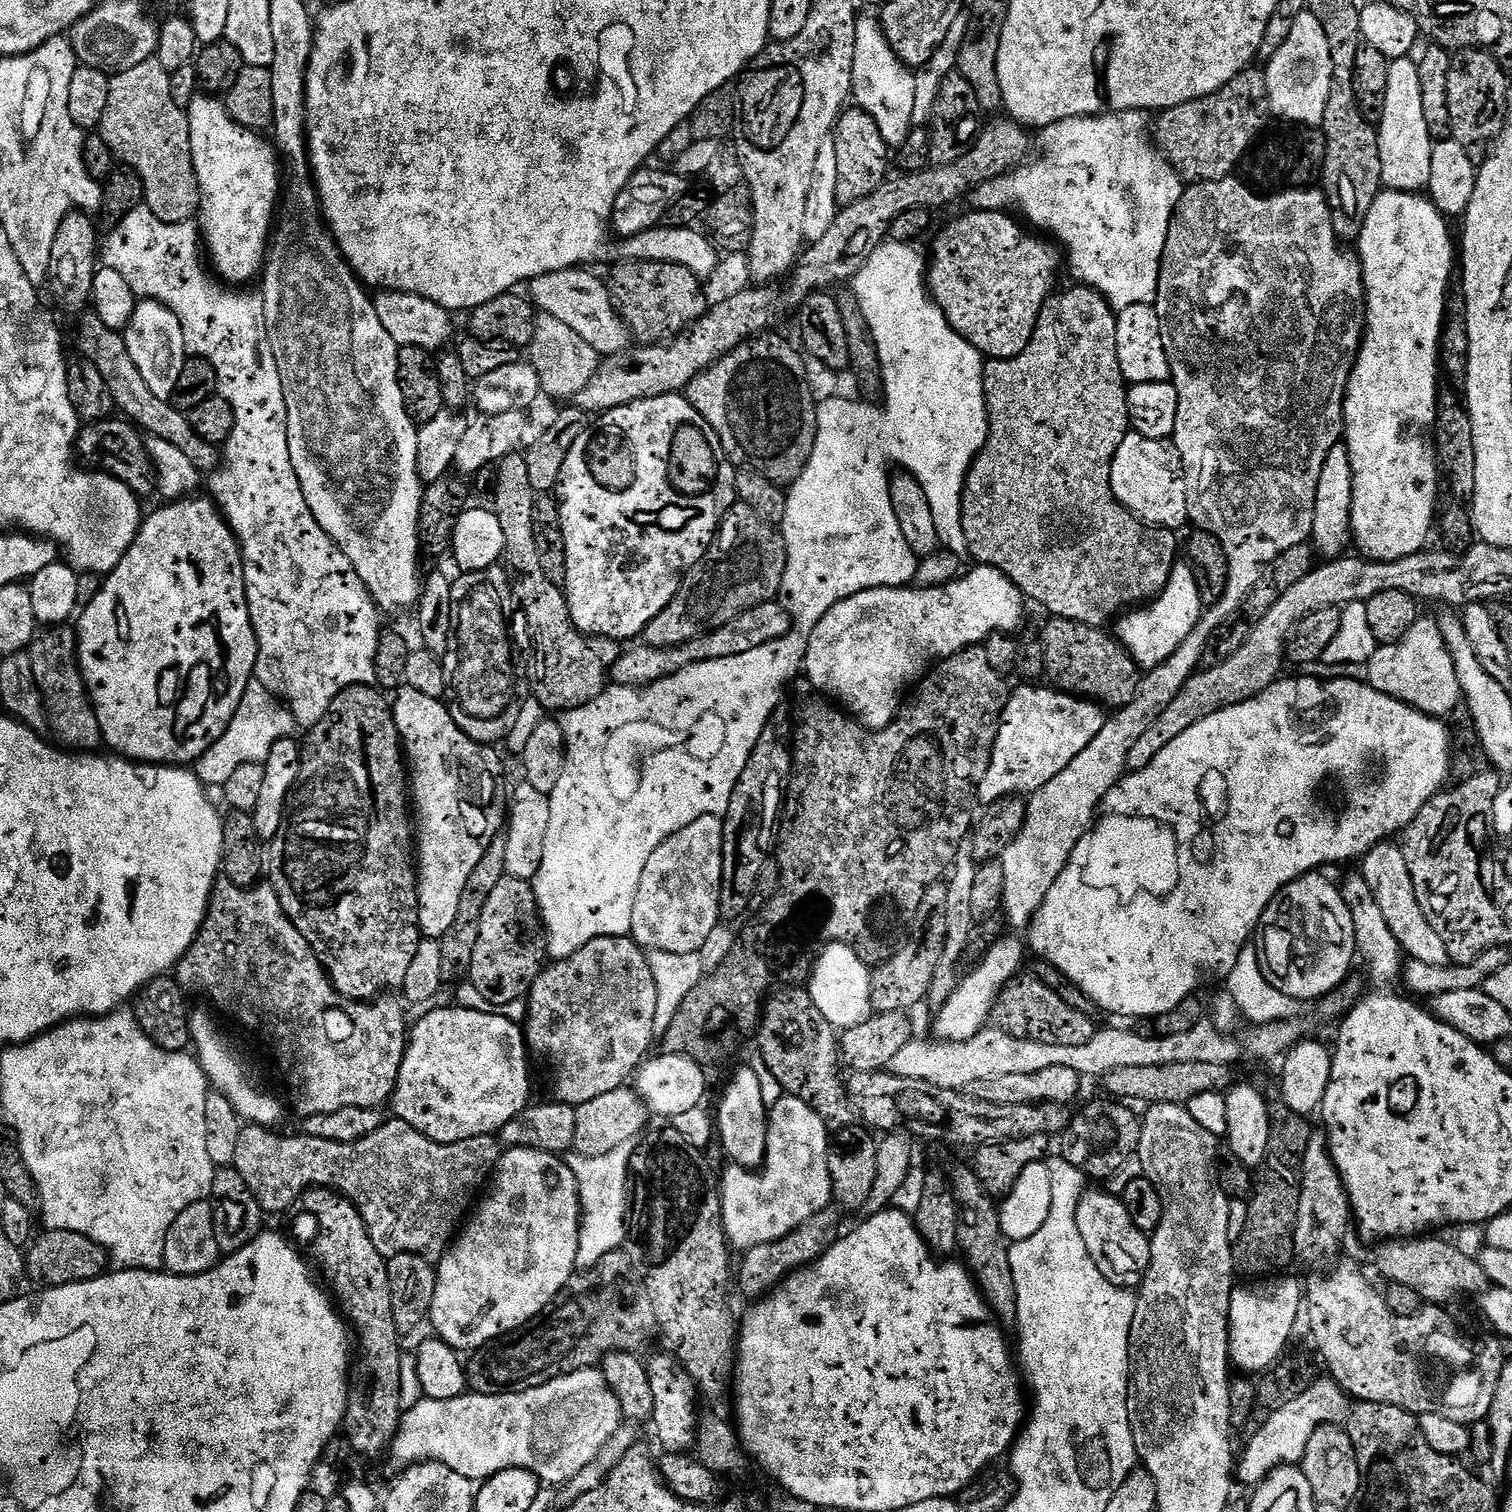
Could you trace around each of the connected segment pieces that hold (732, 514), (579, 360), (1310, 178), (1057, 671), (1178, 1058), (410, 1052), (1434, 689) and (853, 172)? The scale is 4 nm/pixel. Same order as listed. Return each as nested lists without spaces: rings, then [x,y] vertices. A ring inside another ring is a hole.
[[[735,503],[724,515],[716,541],[708,553],[684,574],[678,594],[646,626],[642,640],[650,648],[679,648],[680,645],[705,636],[726,622],[734,622],[738,614],[781,595],[780,587],[786,574],[786,542],[781,529],[767,524],[750,506]]]
[[[540,312],[536,317],[531,352],[530,362],[540,379],[541,393],[545,397],[553,396],[556,400],[564,400],[560,402],[571,401],[580,390],[585,389],[590,378],[594,378],[602,359],[600,353],[594,350],[594,346],[574,334],[574,330],[566,326],[566,322],[558,322],[558,318],[545,312]]]
[[[1291,122],[1274,124],[1265,127],[1264,131],[1260,132],[1249,146],[1248,153],[1245,154],[1242,161],[1243,179],[1249,185],[1260,190],[1267,190],[1272,194],[1295,192],[1313,187],[1324,175],[1328,143],[1323,131],[1311,124],[1293,124]]]
[[[1055,618],[1047,621],[1044,633],[1040,640],[1044,643],[1044,668],[1053,685],[1061,692],[1086,700],[1094,700],[1097,704],[1108,710],[1125,708],[1134,702],[1134,694],[1138,694],[1138,686],[1142,669],[1134,662],[1134,658],[1124,649],[1123,644],[1116,639],[1115,635],[1109,634],[1104,628],[1091,628],[1082,622],[1073,620],[1057,620]]]
[[[1205,1022],[1194,1026],[1194,1030],[1189,1030],[1186,1034],[1178,1034],[1175,1038],[1142,1038],[1136,1030],[1127,1032],[1124,1028],[1101,1027],[1094,1034],[1094,1038],[1086,1042],[1086,1046],[1046,1046],[1046,1042],[1030,1042],[1014,1038],[1014,1034],[1003,1032],[1001,1028],[985,1026],[968,1041],[927,1044],[924,1040],[913,1039],[896,1055],[890,1068],[893,1073],[904,1079],[922,1079],[933,1083],[934,1086],[968,1090],[971,1089],[971,1084],[973,1087],[990,1078],[1006,1078],[1010,1074],[1038,1074],[1038,1070],[1050,1070],[1050,1066],[1070,1066],[1070,1070],[1080,1073],[1084,1078],[1088,1076],[1103,1078],[1106,1074],[1110,1074],[1110,1070],[1122,1070],[1126,1066],[1170,1066],[1174,1062],[1210,1062],[1235,1066],[1244,1052],[1243,1046],[1235,1040],[1236,1038],[1235,1035],[1218,1031],[1215,1024]]]
[[[447,1006],[422,1015],[411,1025],[410,1039],[390,1105],[396,1111],[393,1112],[395,1119],[404,1120],[414,1126],[414,1130],[439,1144],[453,1144],[466,1138],[499,1133],[500,1128],[527,1108],[533,1099],[532,1080],[528,1077],[530,1049],[521,1025],[507,1020],[503,1014],[496,1013],[495,1016],[492,1013],[495,1011],[484,1011],[488,1012]]]
[[[1417,618],[1414,626],[1410,626],[1408,633],[1397,644],[1379,645],[1376,653],[1368,659],[1366,671],[1368,671],[1368,676],[1366,675],[1367,683],[1371,684],[1374,690],[1378,690],[1387,696],[1393,696],[1395,700],[1409,704],[1412,708],[1416,708],[1419,712],[1424,712],[1428,716],[1448,718],[1448,715],[1456,707],[1461,707],[1462,697],[1460,695],[1458,674],[1454,670],[1454,658],[1442,638],[1439,623],[1435,619],[1424,620],[1424,618]]]
[[[858,106],[849,107],[841,112],[840,117],[836,119],[831,139],[834,142],[834,150],[838,150],[840,181],[836,197],[841,206],[853,204],[874,194],[874,190],[878,190],[878,186],[882,186],[885,180],[889,179],[890,149],[882,134],[878,134],[878,125],[874,123],[874,118],[870,118],[870,114],[866,114]]]

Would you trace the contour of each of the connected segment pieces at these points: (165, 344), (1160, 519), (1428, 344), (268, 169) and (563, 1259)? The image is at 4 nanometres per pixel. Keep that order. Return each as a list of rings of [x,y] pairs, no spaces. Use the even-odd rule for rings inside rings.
[[[141,299],[122,335],[130,350],[130,358],[134,358],[134,366],[138,366],[142,378],[146,378],[146,386],[150,386],[150,391],[158,398],[171,401],[186,359],[180,319],[165,304]]]
[[[1129,431],[1128,437],[1114,454],[1110,482],[1118,502],[1133,512],[1145,524],[1158,528],[1180,530],[1188,519],[1188,487],[1184,481],[1184,468],[1175,444],[1168,440],[1146,438]]]
[[[1384,190],[1384,191],[1381,191],[1381,193],[1380,193],[1380,195],[1378,195],[1378,196],[1376,196],[1376,197],[1375,197],[1375,198],[1374,198],[1374,202],[1373,202],[1373,203],[1372,203],[1372,205],[1371,205],[1371,206],[1370,206],[1370,214],[1366,214],[1366,218],[1365,218],[1365,219],[1364,219],[1364,225],[1363,225],[1363,226],[1362,226],[1362,234],[1361,234],[1361,235],[1360,235],[1360,238],[1359,238],[1359,241],[1358,241],[1358,252],[1359,252],[1359,258],[1360,258],[1360,265],[1361,265],[1361,266],[1362,266],[1362,274],[1363,274],[1363,275],[1364,275],[1364,294],[1365,294],[1365,297],[1366,297],[1366,319],[1365,319],[1365,322],[1364,322],[1364,341],[1362,341],[1362,343],[1361,343],[1361,344],[1360,344],[1360,352],[1359,352],[1359,353],[1358,353],[1358,354],[1357,354],[1357,356],[1356,356],[1356,365],[1354,365],[1354,366],[1353,366],[1353,367],[1352,367],[1352,377],[1350,377],[1350,379],[1348,379],[1348,393],[1347,393],[1347,394],[1346,394],[1346,398],[1345,398],[1345,399],[1344,399],[1344,435],[1343,435],[1343,437],[1342,437],[1342,440],[1343,440],[1343,443],[1345,443],[1345,444],[1347,444],[1347,445],[1348,445],[1348,453],[1349,453],[1349,454],[1350,454],[1350,470],[1351,470],[1351,471],[1352,471],[1352,477],[1353,477],[1353,478],[1354,478],[1354,494],[1353,494],[1353,495],[1352,495],[1352,505],[1351,505],[1351,506],[1350,506],[1350,518],[1351,518],[1351,519],[1352,519],[1352,539],[1353,539],[1353,541],[1354,541],[1354,548],[1355,548],[1355,551],[1356,551],[1356,552],[1357,552],[1357,553],[1359,553],[1359,555],[1361,555],[1361,556],[1363,556],[1363,557],[1364,557],[1364,559],[1366,559],[1366,560],[1397,560],[1397,559],[1398,559],[1398,558],[1406,558],[1406,557],[1407,557],[1407,556],[1409,556],[1409,555],[1410,555],[1410,554],[1414,554],[1414,553],[1415,553],[1415,552],[1419,552],[1419,551],[1421,551],[1421,549],[1423,549],[1423,548],[1424,548],[1424,547],[1425,547],[1425,545],[1427,545],[1427,544],[1424,544],[1424,543],[1426,543],[1426,542],[1427,542],[1427,540],[1428,540],[1428,535],[1430,535],[1430,534],[1431,534],[1431,532],[1432,532],[1432,535],[1433,535],[1433,532],[1434,532],[1434,521],[1435,521],[1435,520],[1436,520],[1436,519],[1437,519],[1437,516],[1438,516],[1438,507],[1437,507],[1437,508],[1436,508],[1436,499],[1438,499],[1438,498],[1439,498],[1439,496],[1440,496],[1440,488],[1441,488],[1441,492],[1442,492],[1442,473],[1441,473],[1441,471],[1440,471],[1440,466],[1439,466],[1439,463],[1438,463],[1438,461],[1437,461],[1437,458],[1436,458],[1436,445],[1435,445],[1435,443],[1434,443],[1434,429],[1435,429],[1435,426],[1436,426],[1436,393],[1437,393],[1437,391],[1438,391],[1438,383],[1437,383],[1437,384],[1436,384],[1436,368],[1437,368],[1437,372],[1438,372],[1438,365],[1439,365],[1439,364],[1440,364],[1440,363],[1441,363],[1441,359],[1440,359],[1440,331],[1441,331],[1441,330],[1442,330],[1442,329],[1443,329],[1443,328],[1444,328],[1444,306],[1445,306],[1445,303],[1446,303],[1446,301],[1447,301],[1447,299],[1448,299],[1448,297],[1449,297],[1449,295],[1450,295],[1450,289],[1448,289],[1448,279],[1450,279],[1450,278],[1451,278],[1451,276],[1452,276],[1452,240],[1451,240],[1451,238],[1450,238],[1450,237],[1448,237],[1448,224],[1449,224],[1449,221],[1448,221],[1448,220],[1447,220],[1447,219],[1446,219],[1446,217],[1445,217],[1445,216],[1444,216],[1444,215],[1442,215],[1442,214],[1441,214],[1441,213],[1440,213],[1440,212],[1439,212],[1439,211],[1438,211],[1438,210],[1437,210],[1437,208],[1435,208],[1435,207],[1434,207],[1434,205],[1432,205],[1432,201],[1431,201],[1431,199],[1429,199],[1429,197],[1428,197],[1428,196],[1427,196],[1427,195],[1424,195],[1424,194],[1417,194],[1417,193],[1415,193],[1415,192],[1394,192],[1394,191],[1391,191],[1391,190]]]
[[[197,94],[186,111],[200,191],[198,227],[211,271],[229,285],[247,285],[244,283],[255,276],[257,279],[264,267],[270,229],[282,196],[281,161],[275,147],[264,141],[259,131],[233,122],[223,99]]]
[[[510,1148],[501,1151],[500,1161],[496,1163],[496,1170],[490,1177],[490,1183],[483,1193],[478,1207],[472,1215],[467,1217],[466,1223],[459,1229],[458,1235],[453,1239],[449,1249],[440,1257],[435,1265],[436,1285],[434,1286],[434,1302],[432,1303],[432,1314],[430,1317],[430,1328],[449,1346],[459,1350],[464,1354],[471,1354],[483,1344],[489,1344],[492,1340],[497,1340],[499,1336],[504,1336],[508,1332],[518,1330],[522,1325],[529,1324],[536,1316],[539,1316],[553,1298],[572,1281],[574,1273],[577,1271],[576,1259],[580,1249],[580,1191],[578,1182],[574,1178],[574,1170],[570,1170],[567,1159],[561,1158],[555,1152],[543,1152],[533,1148]]]

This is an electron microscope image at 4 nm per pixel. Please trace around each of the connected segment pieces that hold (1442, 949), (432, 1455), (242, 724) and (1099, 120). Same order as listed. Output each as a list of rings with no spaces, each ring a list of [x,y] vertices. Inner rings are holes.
[[[1396,842],[1376,844],[1362,858],[1362,871],[1366,882],[1370,882],[1370,890],[1374,890],[1374,899],[1382,909],[1386,918],[1386,926],[1390,926],[1390,934],[1400,943],[1400,951],[1405,957],[1426,962],[1426,966],[1442,966],[1449,963],[1448,951],[1434,931],[1434,926],[1426,922],[1426,914],[1422,914],[1422,906],[1418,906],[1418,898],[1414,894],[1414,882],[1410,878],[1410,866],[1406,866],[1403,847]]]
[[[583,1368],[525,1392],[503,1392],[491,1396],[469,1391],[448,1401],[423,1398],[413,1409],[405,1411],[390,1457],[400,1470],[433,1460],[450,1466],[450,1470],[454,1470],[454,1474],[462,1474],[462,1478],[483,1482],[502,1470],[521,1468],[533,1472],[545,1485],[563,1486],[596,1460],[597,1454],[621,1426],[618,1398],[614,1398],[614,1390],[610,1390],[603,1372],[596,1368]]]
[[[253,678],[246,686],[246,694],[226,734],[222,734],[222,738],[218,738],[218,742],[214,742],[214,746],[210,746],[210,750],[206,750],[206,754],[202,754],[196,761],[195,774],[205,786],[223,786],[226,778],[230,778],[230,774],[234,774],[238,766],[263,764],[270,754],[270,746],[274,746],[274,742],[291,737],[292,731],[297,731],[297,728],[296,720],[287,707],[277,700],[273,692],[266,690],[260,680]]]
[[[1110,112],[1099,116],[1079,116],[1078,118],[1066,118],[1062,122],[1054,122],[1050,126],[1039,129],[1038,132],[1038,148],[1041,148],[1044,153],[1036,161],[1033,159],[1027,166],[1021,167],[1019,170],[1013,170],[1007,176],[999,176],[987,189],[987,192],[989,191],[988,196],[996,203],[993,205],[997,209],[1007,209],[1009,207],[1007,204],[1013,204],[1014,207],[1021,208],[1025,216],[1023,216],[1023,219],[1029,225],[1037,224],[1041,228],[1039,231],[1051,237],[1066,253],[1066,268],[1067,271],[1068,268],[1072,271],[1072,276],[1076,279],[1073,281],[1079,282],[1083,287],[1101,292],[1107,298],[1108,304],[1113,310],[1119,310],[1126,306],[1138,306],[1139,304],[1155,305],[1158,278],[1160,277],[1160,263],[1162,262],[1162,254],[1166,250],[1166,238],[1170,230],[1170,222],[1173,214],[1176,213],[1176,207],[1186,187],[1185,181],[1180,179],[1179,172],[1150,143],[1149,132],[1150,116],[1146,112]]]

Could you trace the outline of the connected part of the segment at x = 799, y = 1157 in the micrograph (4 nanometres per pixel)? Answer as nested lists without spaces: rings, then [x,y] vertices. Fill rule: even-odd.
[[[784,1094],[768,1113],[768,1145],[760,1177],[752,1184],[756,1217],[740,1216],[741,1169],[728,1166],[718,1180],[724,1235],[733,1249],[747,1250],[761,1241],[777,1240],[790,1234],[802,1222],[814,1218],[833,1203],[832,1183],[828,1169],[830,1147],[829,1125],[802,1098]],[[756,1232],[760,1236],[756,1236]],[[736,1247],[736,1248],[735,1248]]]

